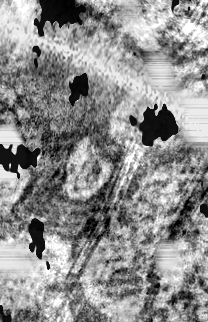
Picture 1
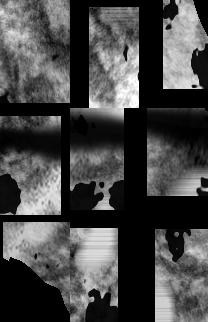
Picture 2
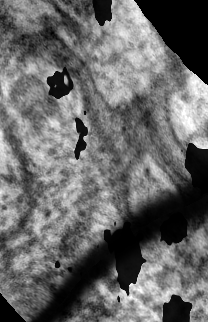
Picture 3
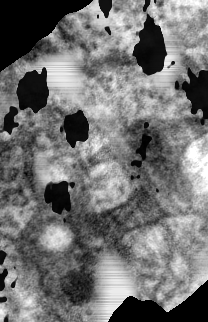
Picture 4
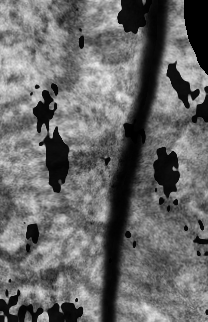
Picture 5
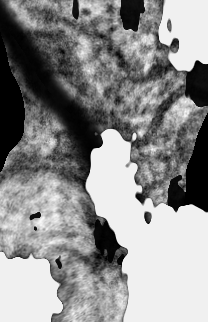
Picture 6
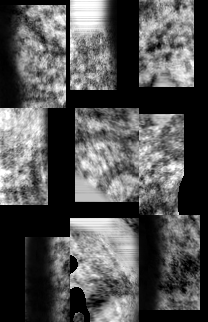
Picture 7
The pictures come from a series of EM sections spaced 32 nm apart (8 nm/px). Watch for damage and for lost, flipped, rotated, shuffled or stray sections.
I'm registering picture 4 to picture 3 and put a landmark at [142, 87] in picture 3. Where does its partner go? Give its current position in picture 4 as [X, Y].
[202, 185]

